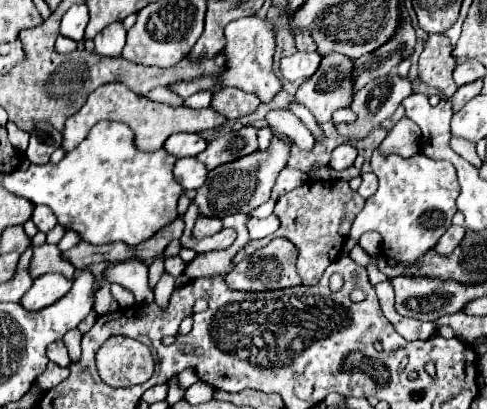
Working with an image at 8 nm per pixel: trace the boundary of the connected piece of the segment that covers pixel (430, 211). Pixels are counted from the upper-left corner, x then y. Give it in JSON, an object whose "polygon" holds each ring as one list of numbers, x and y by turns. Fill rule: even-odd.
{"polygon":[[375,151,371,169,379,177,379,189,356,215,349,237,359,240,367,229,375,231,377,223,377,231,383,237,383,255,399,263,415,263,435,247,457,211,455,197,459,195,459,183,455,167,449,161,433,161,423,153,403,159,397,155,381,157]]}

